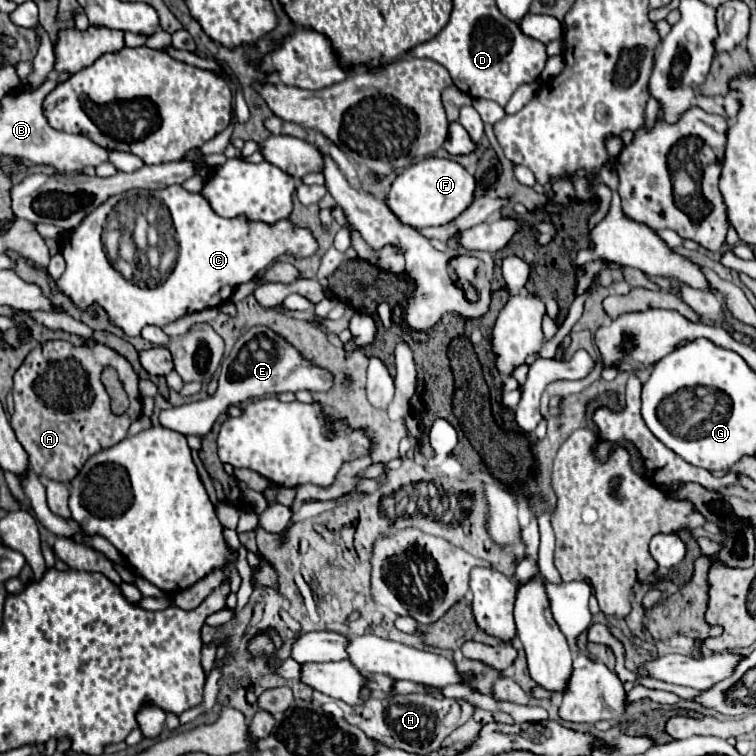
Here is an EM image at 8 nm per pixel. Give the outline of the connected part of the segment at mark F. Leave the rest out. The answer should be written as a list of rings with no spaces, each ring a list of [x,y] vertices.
[[[430,157],[410,165],[394,179],[390,193],[386,197],[386,205],[402,225],[414,229],[422,229],[430,225],[446,225],[472,203],[474,189],[476,189],[474,177],[460,163],[450,159]]]

